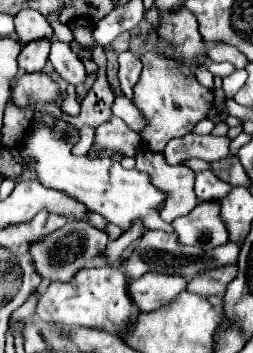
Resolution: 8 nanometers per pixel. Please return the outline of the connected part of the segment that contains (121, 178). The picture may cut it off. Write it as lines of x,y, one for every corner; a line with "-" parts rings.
45,118
45,124
43,120
41,122
31,122
29,130
23,134
23,138
17,142
17,150
19,150
19,156
23,160
27,160
27,170
35,172
37,180
45,186
45,188
53,188
53,190
59,190
59,192
65,192
67,196
83,202
91,212
97,212
101,214
107,222
111,224
117,224
121,228
129,228
131,220
135,218
141,218
145,228
147,230
163,230
163,232
173,232
173,226
163,222
159,218
159,210
157,206
165,200
165,194
159,192
151,182
149,182
149,176
143,174
143,172
137,172
137,170
127,170
119,164
119,160
115,158
107,158
107,160
99,160
99,158
89,158
89,156
75,156
71,150
73,146
79,142
79,130
69,124
69,122
63,122
63,120
57,120
57,118

